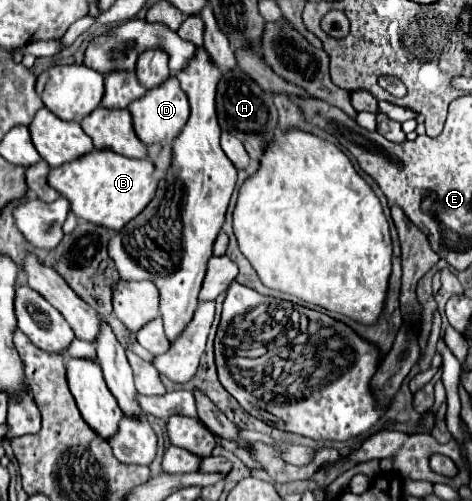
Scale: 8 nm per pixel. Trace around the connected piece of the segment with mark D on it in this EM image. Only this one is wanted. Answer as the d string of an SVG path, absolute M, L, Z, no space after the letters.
M173 76L163 86L155 86L155 90L147 90L143 98L137 98L131 102L129 112L133 116L133 126L143 144L153 144L153 142L171 142L179 130L185 126L189 118L189 106L187 106L187 94L183 94L179 80Z

